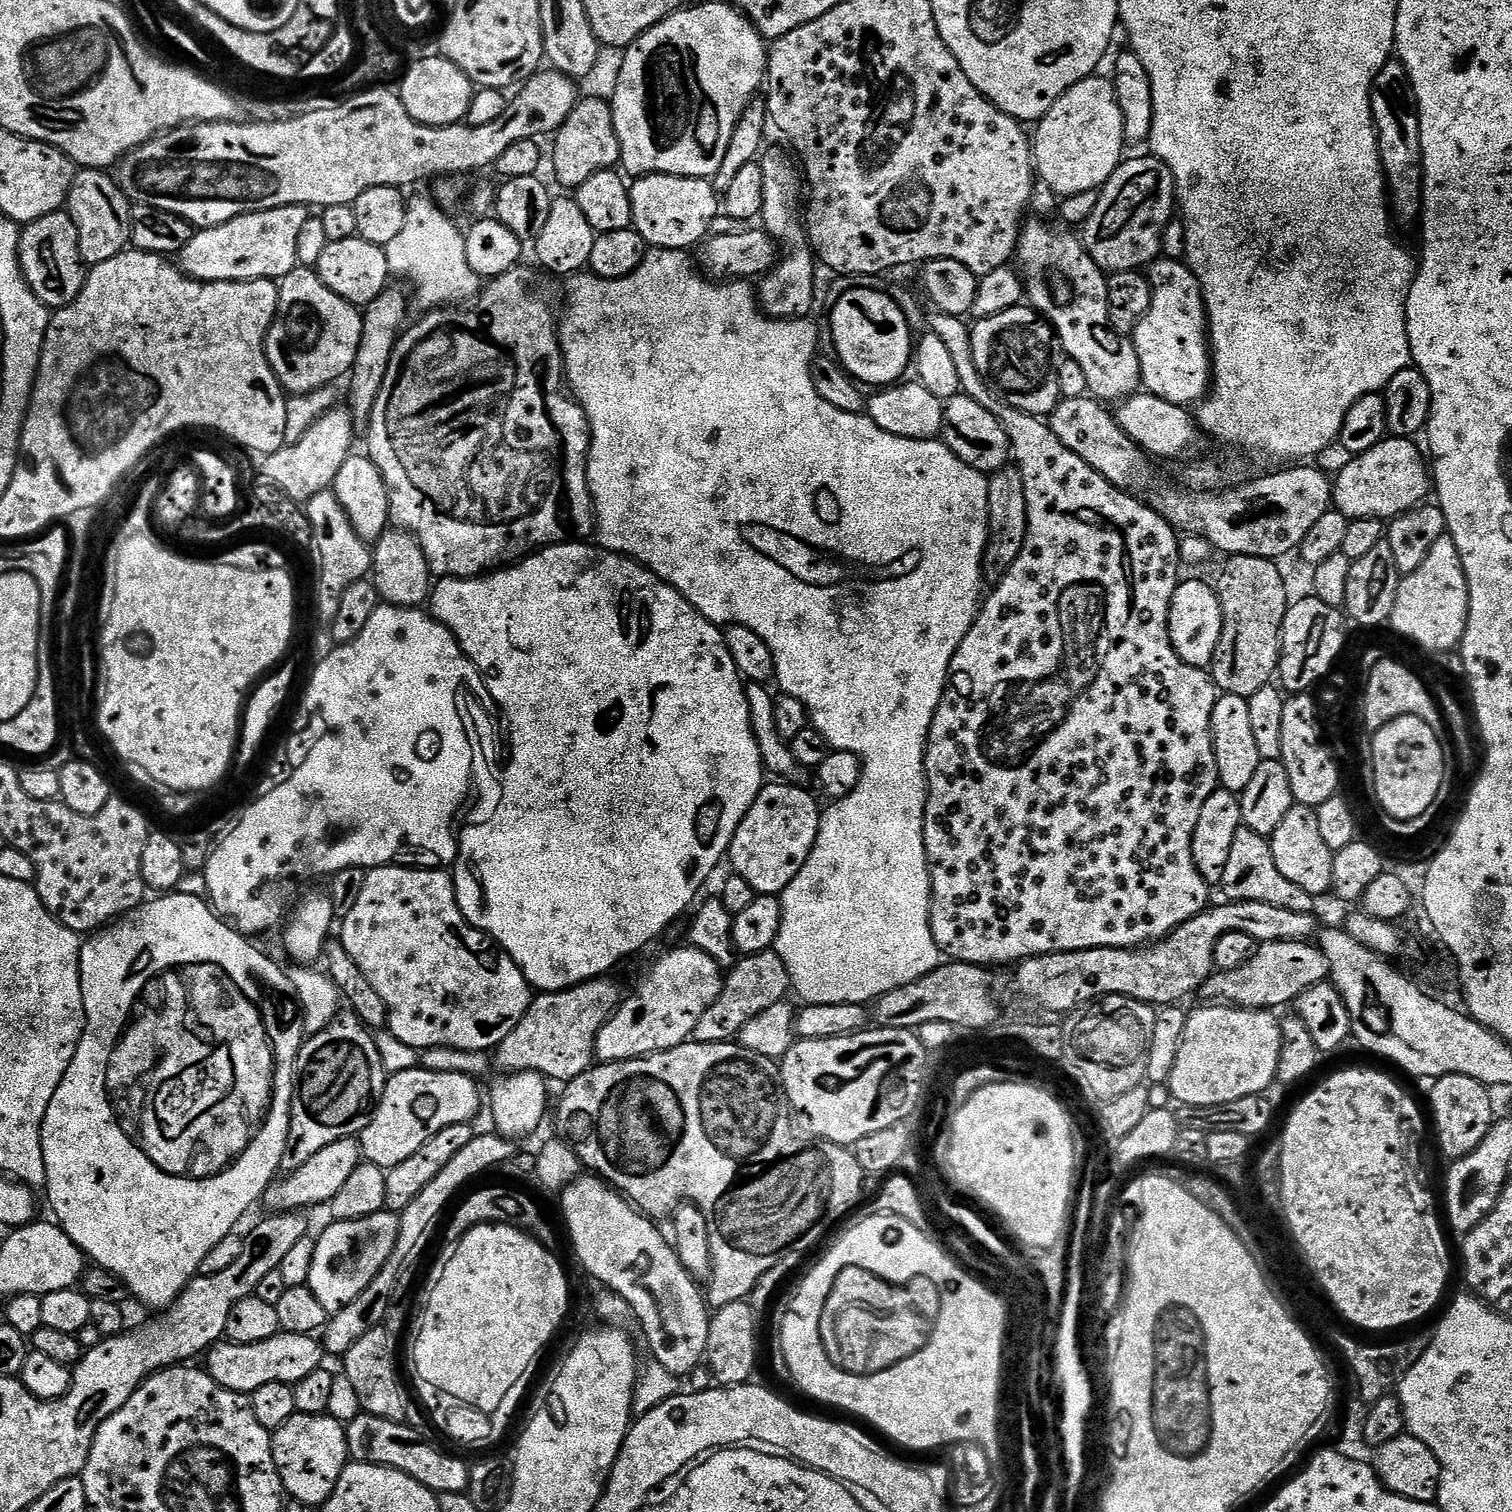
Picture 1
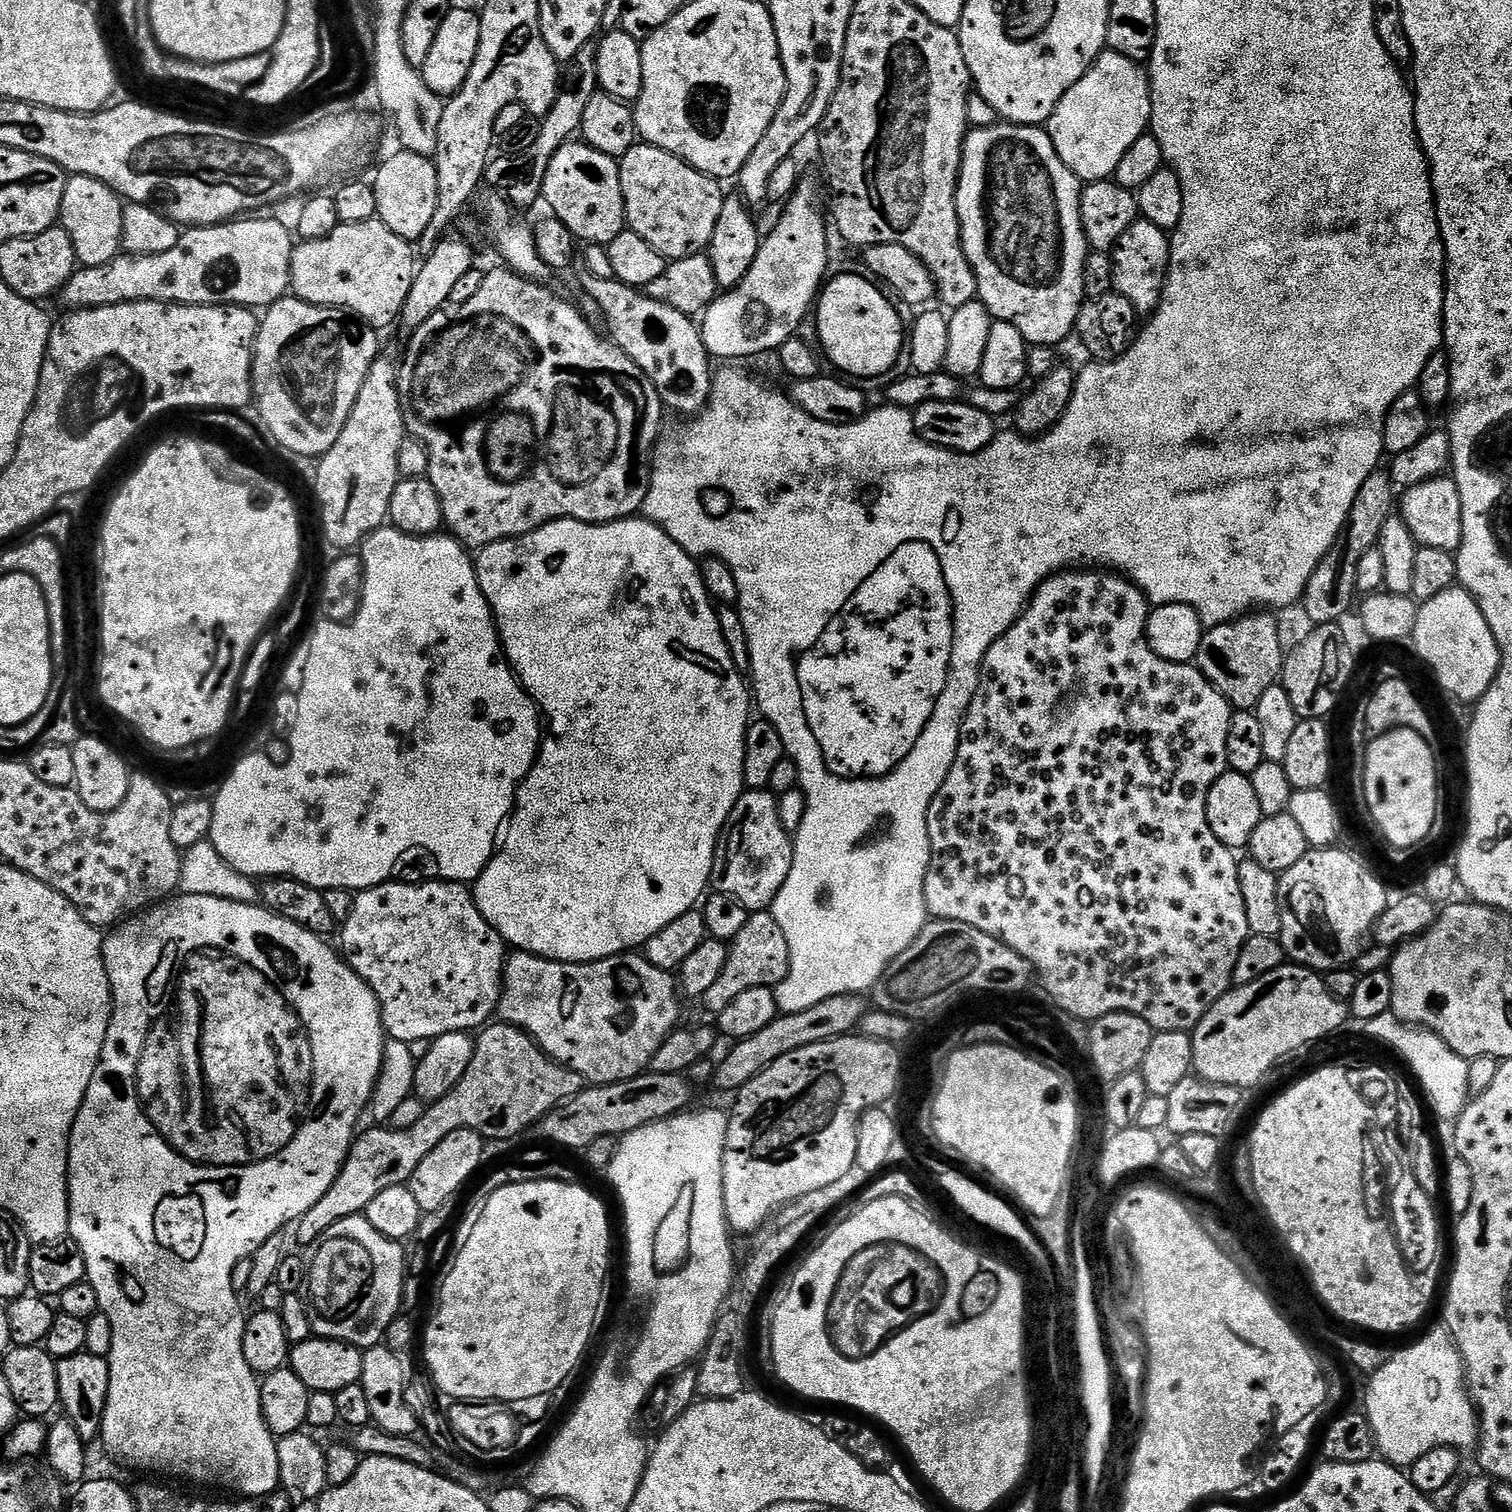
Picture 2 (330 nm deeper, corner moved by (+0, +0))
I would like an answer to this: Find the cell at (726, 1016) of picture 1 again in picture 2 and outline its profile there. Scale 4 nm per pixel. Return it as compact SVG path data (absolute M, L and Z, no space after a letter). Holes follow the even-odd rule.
M771 911L751 913L746 926L742 926L742 930L738 930L736 937L728 944L726 966L722 966L722 974L710 985L710 990L706 990L702 1004L706 1011L719 1014L745 990L775 989L784 981L789 970L790 946L786 942L786 934L782 934L782 926L778 926Z

